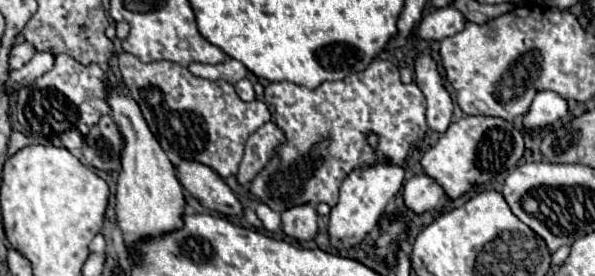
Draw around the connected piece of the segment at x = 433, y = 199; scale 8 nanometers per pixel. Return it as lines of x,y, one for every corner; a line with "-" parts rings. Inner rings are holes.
420,174
404,184
402,196
408,210
412,210
414,214
424,214
438,206
438,202
444,198
444,190
436,182
432,182
432,178

